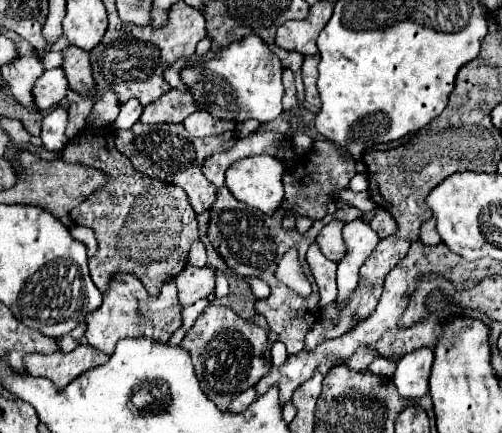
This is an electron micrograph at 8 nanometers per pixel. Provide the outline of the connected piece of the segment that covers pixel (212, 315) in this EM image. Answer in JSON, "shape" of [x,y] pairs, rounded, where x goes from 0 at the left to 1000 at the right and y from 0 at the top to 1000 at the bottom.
{"shape":[[[416,704],[384,746],[384,755],[369,769],[361,801],[376,811],[388,866],[400,885],[404,908],[440,945],[452,949],[464,917],[480,903],[504,894],[516,875],[524,875],[536,852],[540,834],[532,829],[532,769],[500,737],[476,732],[464,714],[440,704]]]}

